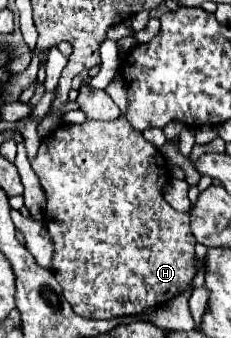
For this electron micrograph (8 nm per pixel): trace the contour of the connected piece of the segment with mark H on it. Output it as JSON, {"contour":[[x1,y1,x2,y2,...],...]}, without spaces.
{"contour":[[123,115,115,121,91,121,91,119,87,119,81,125,61,123,59,129,55,129,55,133,41,139,39,153,37,153,35,161,31,163,31,167,39,175,41,187,43,187,45,197,47,197,43,223,47,225,47,231,49,231,51,241,53,241,53,273,55,273,57,283,63,289,65,299,71,303,73,311,79,317,113,319,113,317,121,317,121,315,139,315,147,307,159,307,159,305,167,303,171,297,179,295,179,291,185,291,191,285,193,273,191,273,191,269,187,269,187,265,191,263,191,257,195,255,195,237,189,229,189,213,179,213,179,211,171,209,171,205,163,199,163,187,171,179,167,161,155,145,151,145,137,129,133,129,127,123,127,119]]}

